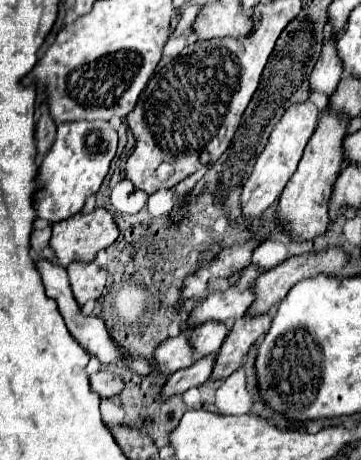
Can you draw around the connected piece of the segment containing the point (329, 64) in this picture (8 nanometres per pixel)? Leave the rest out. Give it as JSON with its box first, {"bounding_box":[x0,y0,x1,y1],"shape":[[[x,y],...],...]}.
{"bounding_box":[311,34,341,94],"shape":[[[329,34],[323,44],[323,52],[311,72],[311,90],[323,92],[323,94],[333,94],[337,88],[337,82],[341,80],[341,58],[337,58],[337,48],[335,48],[335,36]]]}

